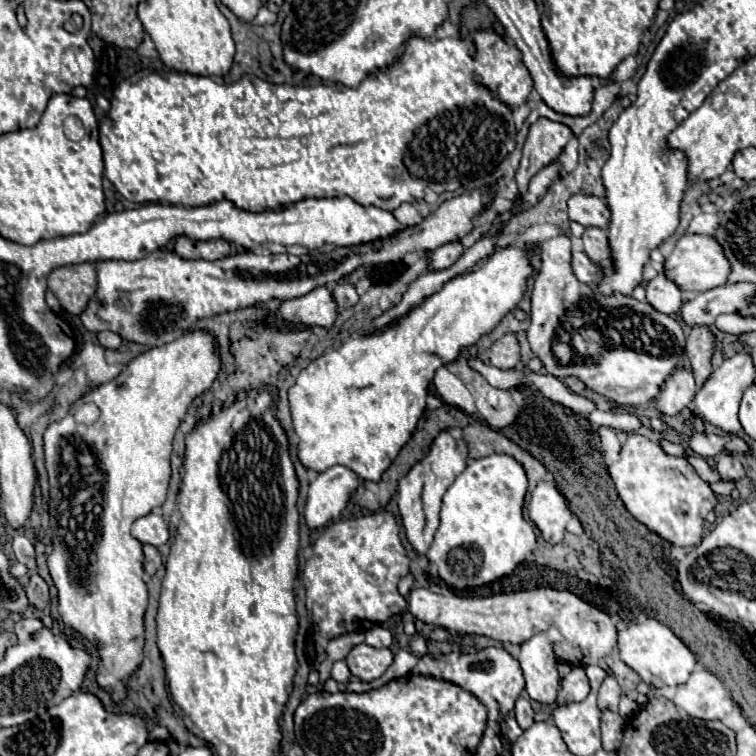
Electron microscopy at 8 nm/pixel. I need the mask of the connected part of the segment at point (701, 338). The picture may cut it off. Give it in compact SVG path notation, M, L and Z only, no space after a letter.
M692 328L686 338L686 354L696 374L696 384L702 386L712 374L712 354L714 354L714 336L708 328Z

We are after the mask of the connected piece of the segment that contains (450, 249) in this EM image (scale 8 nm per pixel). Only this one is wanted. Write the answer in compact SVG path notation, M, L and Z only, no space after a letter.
M448 242L448 246L440 246L440 250L434 250L428 262L430 270L446 270L450 268L462 254L462 244L460 242Z

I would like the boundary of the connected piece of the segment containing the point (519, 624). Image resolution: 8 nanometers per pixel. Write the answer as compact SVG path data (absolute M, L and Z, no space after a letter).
M426 588L410 590L408 594L408 606L410 612L432 626L442 626L450 632L458 634L478 634L488 636L498 642L510 642L510 644L522 644L528 638L532 638L538 632L548 630L550 626L558 628L562 638L560 642L554 642L554 654L560 662L568 662L572 666L602 666L608 676L616 678L620 682L622 694L632 696L636 692L636 686L640 684L640 676L628 668L620 656L618 656L618 644L616 644L616 626L612 624L610 616L572 592L562 592L554 588L534 588L534 590L520 590L510 594L494 594L484 598L466 598L466 596L444 596L434 594Z

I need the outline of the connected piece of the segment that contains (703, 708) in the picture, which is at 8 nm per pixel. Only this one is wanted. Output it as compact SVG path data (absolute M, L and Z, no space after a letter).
M704 668L694 670L688 682L678 686L672 702L702 720L724 720L736 706L724 684Z

